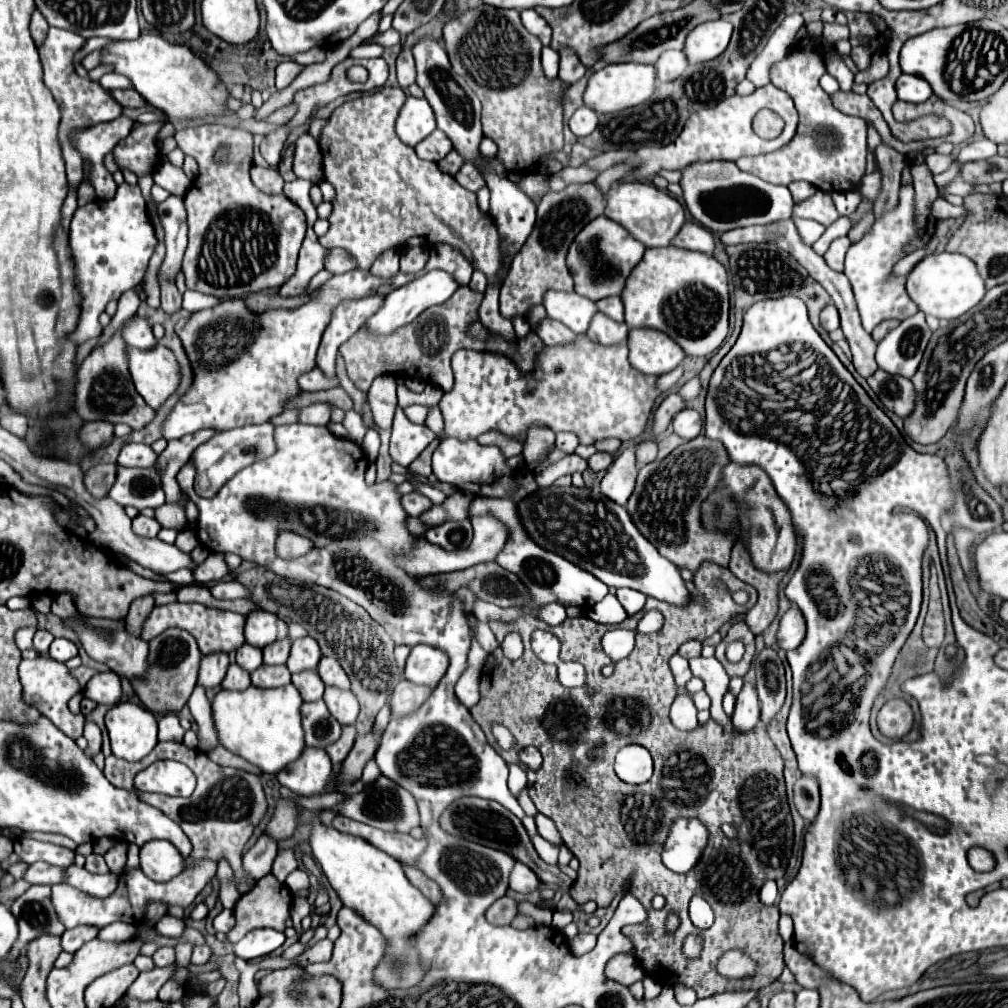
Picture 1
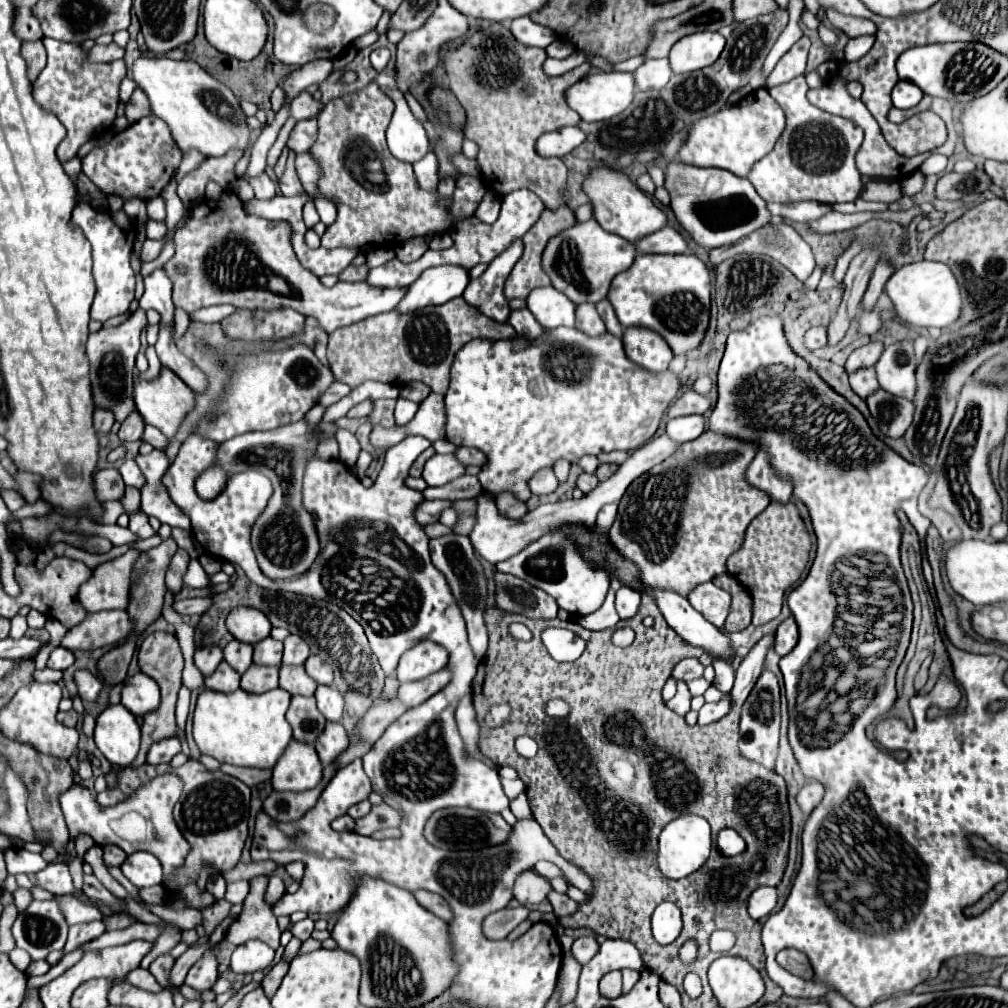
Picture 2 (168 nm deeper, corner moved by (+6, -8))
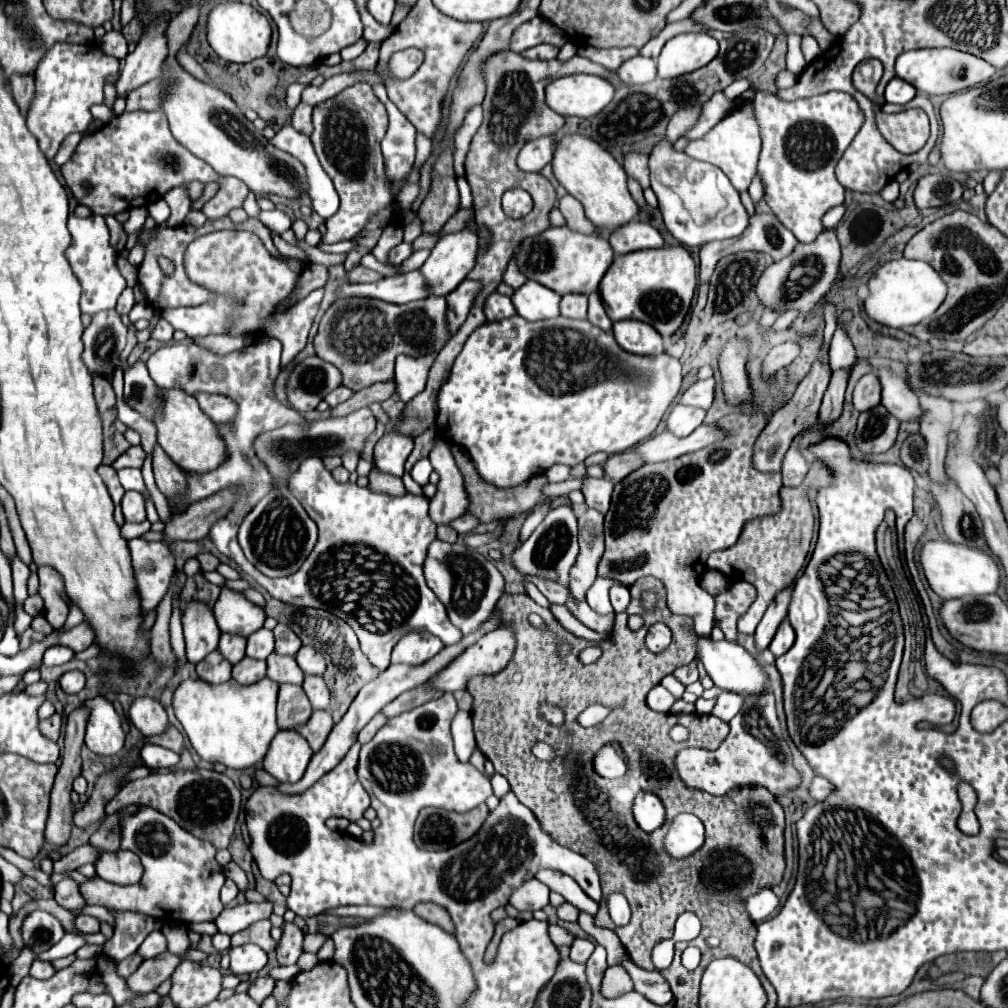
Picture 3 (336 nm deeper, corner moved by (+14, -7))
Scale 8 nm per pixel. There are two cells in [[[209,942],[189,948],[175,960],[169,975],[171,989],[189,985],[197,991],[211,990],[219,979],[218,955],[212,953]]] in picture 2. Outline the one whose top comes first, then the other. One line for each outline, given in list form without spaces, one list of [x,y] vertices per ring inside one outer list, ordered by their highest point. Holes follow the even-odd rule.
[[[206,942],[203,945],[189,948],[181,957],[175,960],[169,975],[169,985],[171,989],[178,989],[182,984],[185,984],[185,977],[186,974],[188,974],[188,970],[192,968],[192,965],[194,965],[200,957],[203,957],[203,953],[207,952],[209,947],[211,947],[209,942]]]
[[[209,947],[207,952],[203,953],[203,957],[200,957],[188,970],[185,985],[197,989],[197,991],[211,990],[211,987],[215,985],[215,981],[219,979],[219,972],[217,971],[218,955],[216,951],[212,953],[211,948]]]

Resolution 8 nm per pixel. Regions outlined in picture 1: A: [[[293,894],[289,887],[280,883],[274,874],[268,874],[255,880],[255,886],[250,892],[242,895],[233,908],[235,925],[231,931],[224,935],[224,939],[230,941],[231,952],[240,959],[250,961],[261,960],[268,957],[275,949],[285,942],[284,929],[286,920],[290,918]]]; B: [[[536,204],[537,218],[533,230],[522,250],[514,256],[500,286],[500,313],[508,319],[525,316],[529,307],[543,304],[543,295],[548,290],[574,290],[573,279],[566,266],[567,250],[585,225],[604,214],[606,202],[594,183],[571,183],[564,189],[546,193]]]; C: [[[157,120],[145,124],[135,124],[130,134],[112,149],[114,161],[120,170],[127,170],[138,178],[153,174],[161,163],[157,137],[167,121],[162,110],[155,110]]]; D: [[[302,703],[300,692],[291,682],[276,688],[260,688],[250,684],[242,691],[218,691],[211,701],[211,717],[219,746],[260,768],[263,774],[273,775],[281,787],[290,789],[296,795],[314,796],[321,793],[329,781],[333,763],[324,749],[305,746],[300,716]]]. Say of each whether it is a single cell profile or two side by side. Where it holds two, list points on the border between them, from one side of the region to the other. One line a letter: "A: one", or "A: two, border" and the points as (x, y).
A: two, border (283, 932), (269, 927), (255, 928), (249, 930), (231, 946)
B: one
C: one
D: two, border (305, 746), (295, 760), (290, 761), (273, 776)

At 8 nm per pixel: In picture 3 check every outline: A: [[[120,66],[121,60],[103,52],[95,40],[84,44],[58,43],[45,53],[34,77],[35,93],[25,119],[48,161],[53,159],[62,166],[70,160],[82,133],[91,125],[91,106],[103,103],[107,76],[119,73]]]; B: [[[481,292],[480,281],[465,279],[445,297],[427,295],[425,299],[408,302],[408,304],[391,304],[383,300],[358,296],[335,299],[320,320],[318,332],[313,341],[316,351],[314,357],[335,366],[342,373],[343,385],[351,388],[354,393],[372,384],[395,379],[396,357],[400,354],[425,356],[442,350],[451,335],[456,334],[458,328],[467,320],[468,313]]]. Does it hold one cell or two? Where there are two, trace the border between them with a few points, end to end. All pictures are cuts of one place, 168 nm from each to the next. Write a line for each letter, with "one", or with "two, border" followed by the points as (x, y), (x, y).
A: two, border (81, 133), (73, 132), (69, 134), (62, 141), (53, 158)
B: two, border (445, 297), (446, 329), (451, 334)

